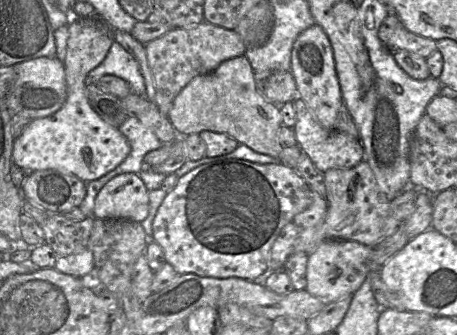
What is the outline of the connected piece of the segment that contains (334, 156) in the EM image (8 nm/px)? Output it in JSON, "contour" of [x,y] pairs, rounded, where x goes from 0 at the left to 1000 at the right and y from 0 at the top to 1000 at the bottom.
{"contour":[[[646,293],[641,313],[648,334],[648,367],[641,388],[650,424],[661,454],[678,472],[696,507],[711,513],[722,504],[764,501],[796,478],[796,445],[786,415],[705,379],[659,293]]]}

